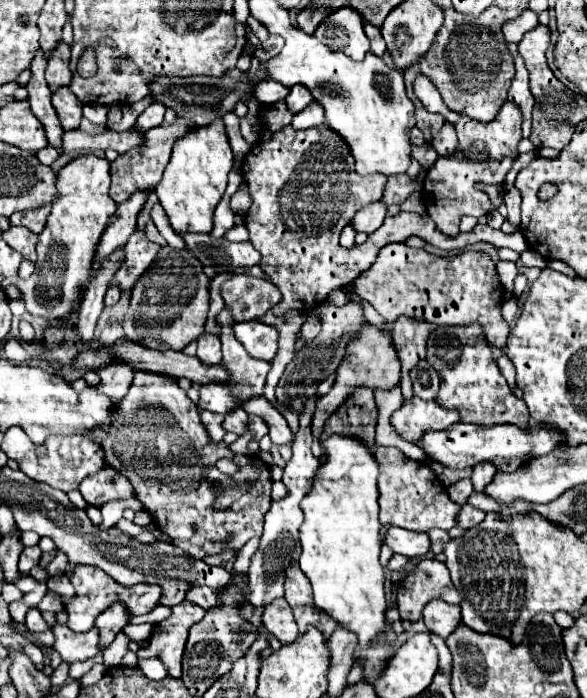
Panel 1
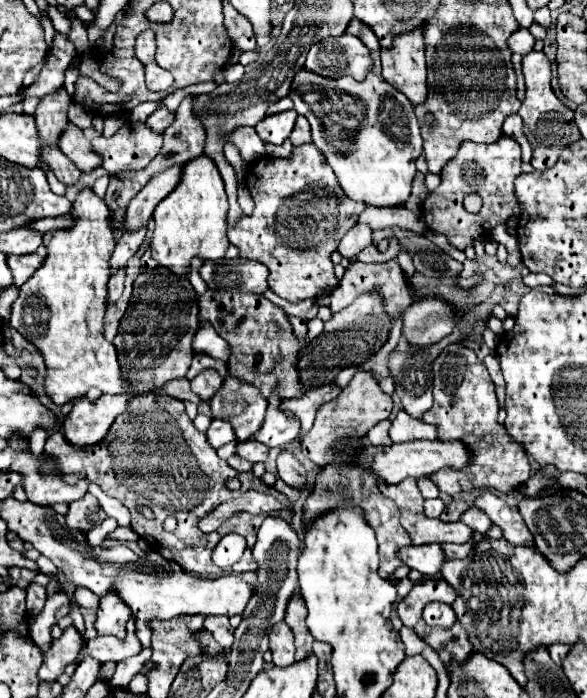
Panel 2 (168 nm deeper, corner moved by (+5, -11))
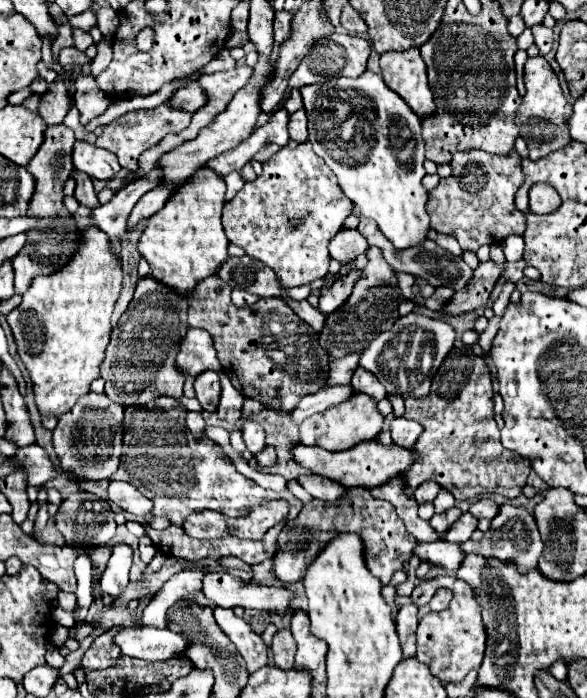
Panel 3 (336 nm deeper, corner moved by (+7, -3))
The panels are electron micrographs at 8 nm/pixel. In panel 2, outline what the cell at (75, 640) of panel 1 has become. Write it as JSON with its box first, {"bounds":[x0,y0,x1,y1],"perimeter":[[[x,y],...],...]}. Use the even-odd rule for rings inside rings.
{"bounds":[79,618,141,662],"perimeter":[[[131,618],[127,622],[127,634],[125,638],[117,638],[117,636],[97,636],[95,640],[89,640],[87,642],[87,648],[81,652],[79,658],[83,656],[93,656],[101,662],[109,662],[109,660],[115,660],[115,662],[121,662],[129,656],[135,656],[141,652],[141,642],[135,634],[135,620]]]}

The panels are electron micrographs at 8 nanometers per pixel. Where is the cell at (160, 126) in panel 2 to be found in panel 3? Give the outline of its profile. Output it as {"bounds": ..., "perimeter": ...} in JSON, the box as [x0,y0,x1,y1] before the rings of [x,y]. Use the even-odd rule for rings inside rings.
{"bounds":[169,82,207,112],"perimeter":[[[195,82],[185,86],[185,88],[179,88],[169,100],[171,100],[171,104],[175,104],[175,108],[183,108],[185,112],[195,112],[207,102],[205,92]]]}

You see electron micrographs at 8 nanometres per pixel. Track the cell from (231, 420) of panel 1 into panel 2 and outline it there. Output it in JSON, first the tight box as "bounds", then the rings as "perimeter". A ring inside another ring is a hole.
{"bounds":[237,440,269,462],"perimeter":[[[247,440],[237,444],[237,454],[249,462],[265,462],[269,456],[269,448],[257,440]]]}

